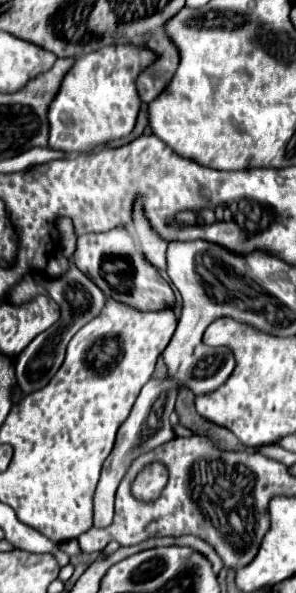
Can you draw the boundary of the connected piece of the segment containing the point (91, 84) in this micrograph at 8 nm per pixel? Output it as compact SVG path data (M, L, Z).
M105 45L75 59L49 109L49 147L65 153L91 153L95 147L127 137L141 107L135 81L155 61L155 53L139 45Z

